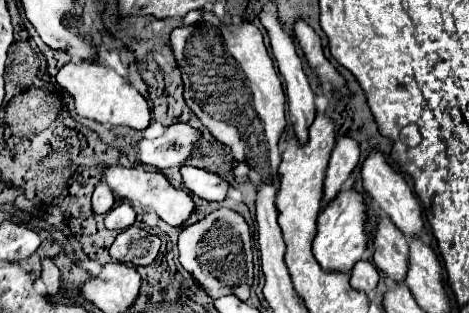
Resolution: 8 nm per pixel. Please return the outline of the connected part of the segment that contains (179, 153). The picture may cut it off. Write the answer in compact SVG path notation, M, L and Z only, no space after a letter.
M173 123L165 129L161 137L141 139L135 143L135 153L143 165L153 169L169 169L183 165L193 151L193 143L199 139L199 131L185 125Z

